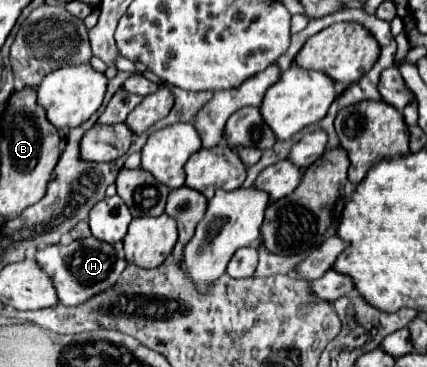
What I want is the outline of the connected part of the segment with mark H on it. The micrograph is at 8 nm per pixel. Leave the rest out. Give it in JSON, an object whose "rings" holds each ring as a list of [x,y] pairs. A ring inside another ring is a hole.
{"rings":[[[93,236],[83,238],[83,240],[73,240],[69,244],[59,242],[59,244],[45,246],[43,250],[39,250],[35,254],[35,262],[51,278],[59,304],[63,304],[63,306],[79,306],[81,302],[87,302],[89,298],[97,296],[99,292],[111,288],[127,266],[125,258],[121,258],[115,252],[113,244],[101,242]]]}

